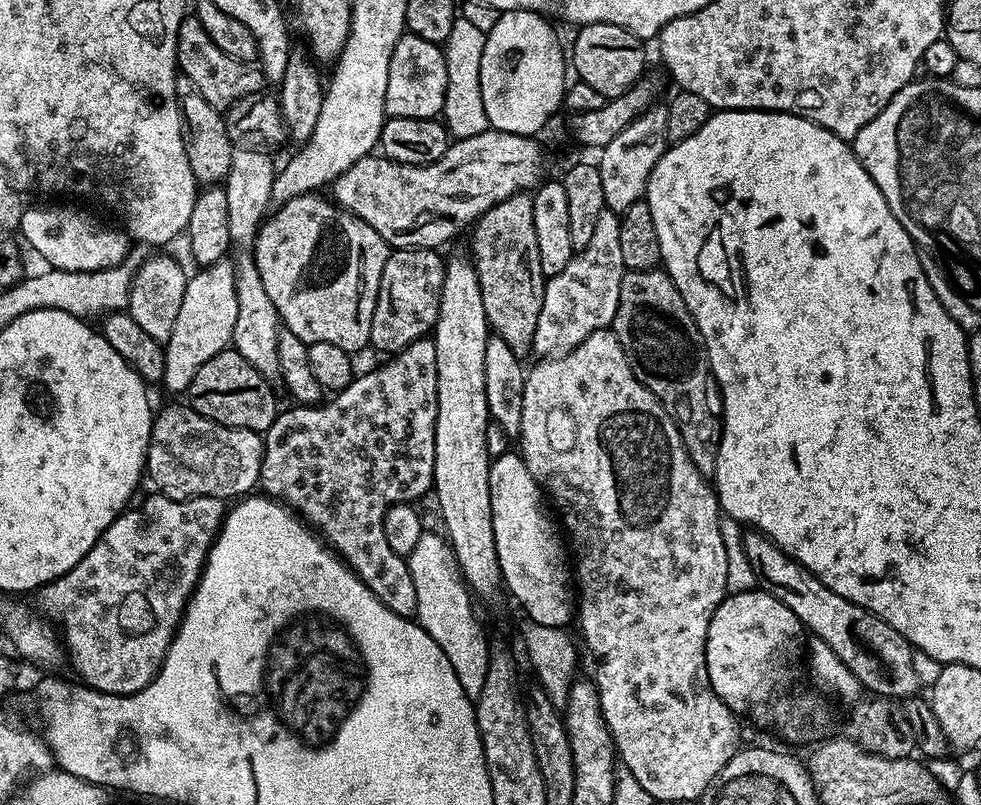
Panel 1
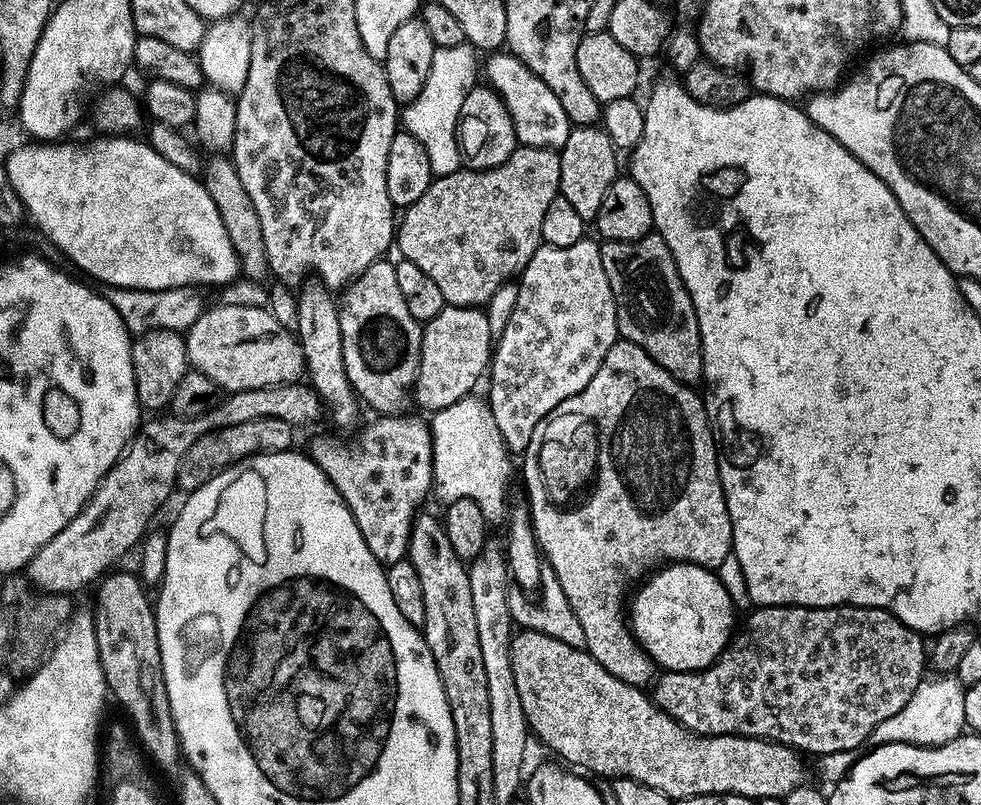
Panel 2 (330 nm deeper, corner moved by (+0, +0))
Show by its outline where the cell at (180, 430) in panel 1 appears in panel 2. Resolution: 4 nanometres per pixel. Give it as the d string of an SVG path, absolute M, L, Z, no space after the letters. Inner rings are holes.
M262 418L254 422L242 422L242 426L219 428L217 432L207 432L181 458L176 475L176 488L187 494L198 490L210 478L231 468L247 456L257 456L260 452L287 452L293 447L293 425L282 422L278 418Z

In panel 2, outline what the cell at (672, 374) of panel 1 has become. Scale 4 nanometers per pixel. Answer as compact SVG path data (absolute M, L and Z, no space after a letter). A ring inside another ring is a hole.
M649 234L630 242L604 240L600 253L616 303L617 333L642 346L676 380L689 386L699 385L704 378L700 327L694 302L682 282L682 274L678 274L670 246L659 234Z

